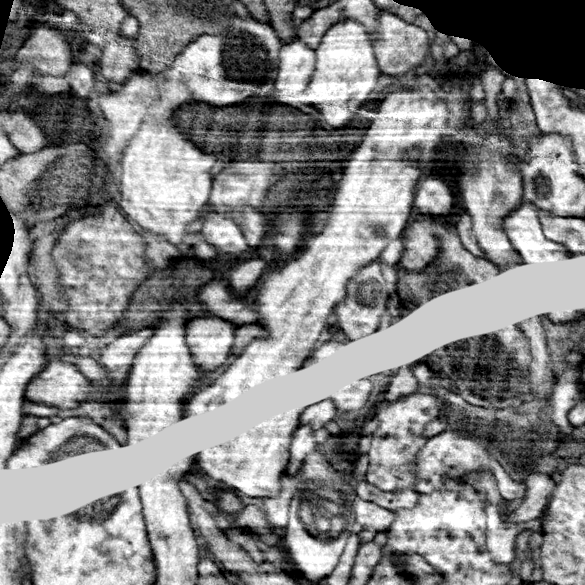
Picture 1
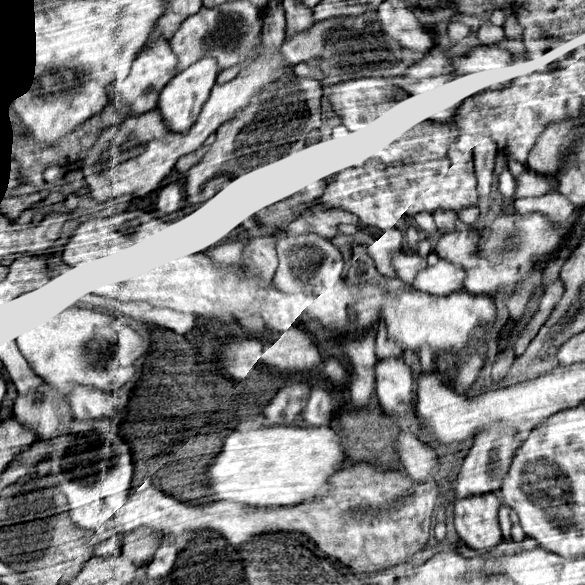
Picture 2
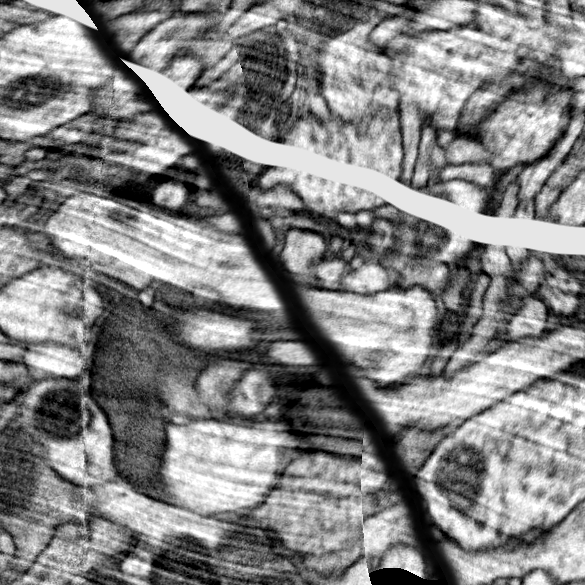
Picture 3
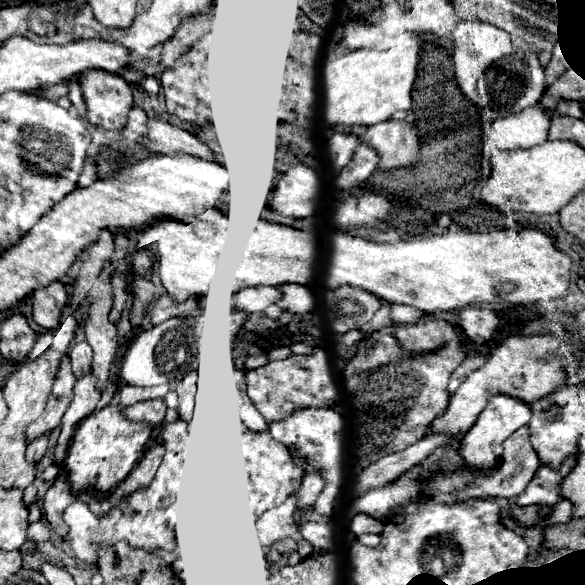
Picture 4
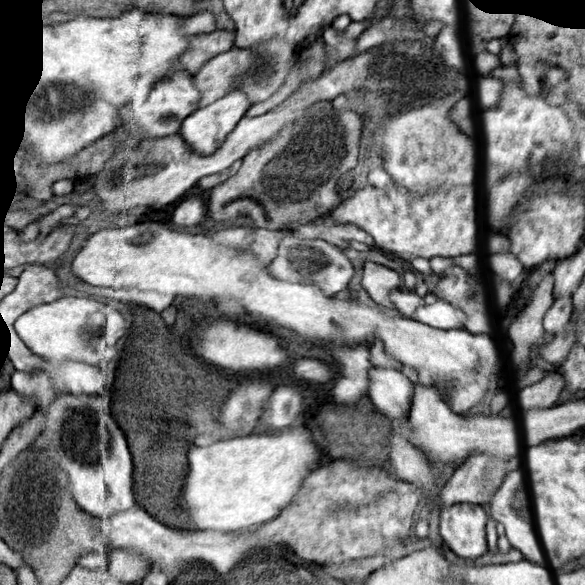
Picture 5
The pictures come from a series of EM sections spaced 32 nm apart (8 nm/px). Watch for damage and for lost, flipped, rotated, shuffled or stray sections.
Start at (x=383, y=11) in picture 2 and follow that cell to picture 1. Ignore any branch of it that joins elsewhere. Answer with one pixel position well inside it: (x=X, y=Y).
(x=540, y=485)

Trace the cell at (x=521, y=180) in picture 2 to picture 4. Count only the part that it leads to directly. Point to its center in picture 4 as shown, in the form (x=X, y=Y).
(x=153, y=411)

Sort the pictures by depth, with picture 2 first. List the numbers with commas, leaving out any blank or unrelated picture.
2, 5, 3, 4, 1

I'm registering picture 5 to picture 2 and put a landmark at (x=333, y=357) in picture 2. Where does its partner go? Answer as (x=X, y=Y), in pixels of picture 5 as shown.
(x=309, y=358)

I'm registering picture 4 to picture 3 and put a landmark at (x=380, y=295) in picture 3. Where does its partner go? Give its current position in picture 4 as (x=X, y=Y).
(x=242, y=286)

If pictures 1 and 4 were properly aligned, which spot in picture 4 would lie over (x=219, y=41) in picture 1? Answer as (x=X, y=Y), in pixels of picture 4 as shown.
(x=510, y=49)

